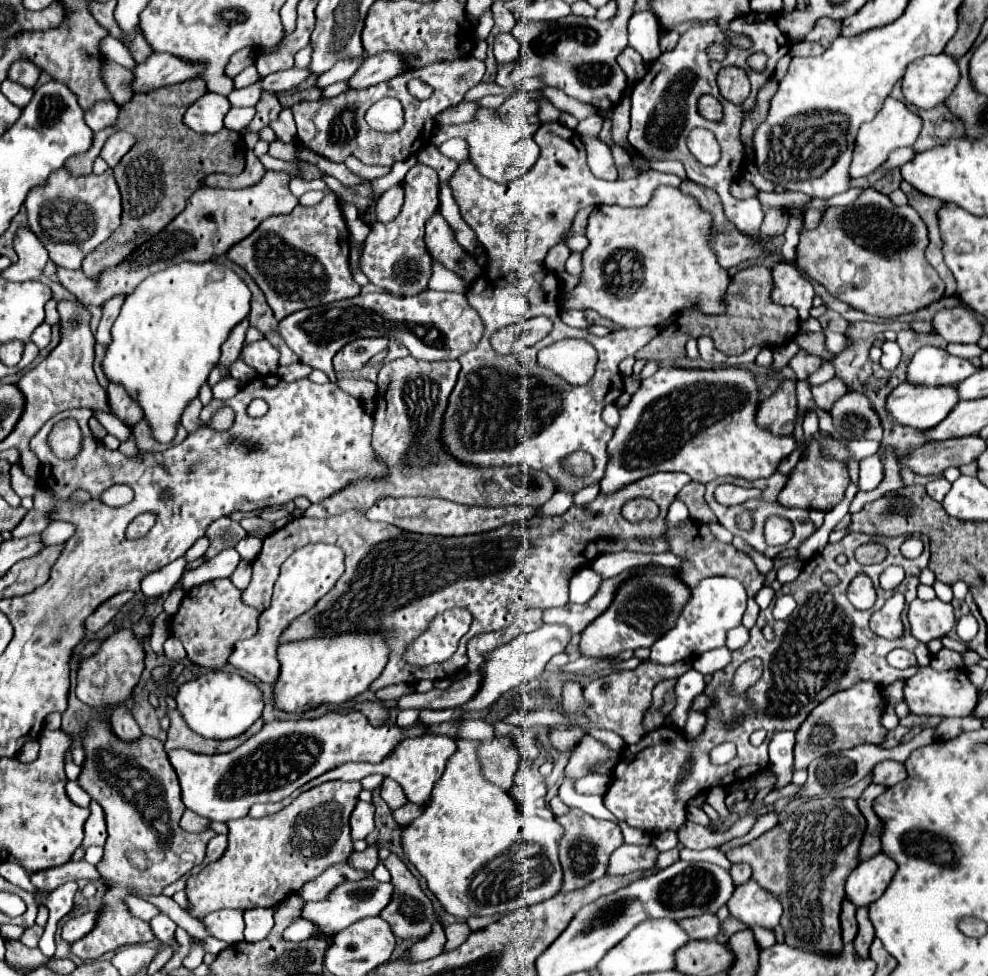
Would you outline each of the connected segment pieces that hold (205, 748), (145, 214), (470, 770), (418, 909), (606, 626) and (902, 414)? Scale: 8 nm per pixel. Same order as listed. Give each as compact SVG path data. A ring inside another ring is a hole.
M169 711L169 721L171 721L171 727L167 731L167 743L165 743L167 751L169 749L189 749L193 753L207 753L207 755L233 751L243 741L247 741L251 735L255 735L263 727L263 723L265 723L263 719L259 719L243 735L239 735L235 739L229 739L229 741L211 741L211 739L203 739L197 733L193 733L185 725L185 721L183 721L183 717L181 717L179 711Z
M195 79L137 93L131 103L119 106L115 126L135 135L135 147L131 147L131 151L113 169L115 181L123 195L121 227L83 259L81 269L85 275L95 279L105 267L121 263L137 245L145 243L169 225L185 209L187 199L203 185L207 175L239 175L243 171L247 147L241 135L233 131L199 135L183 123L183 111L187 111L187 107L191 107L191 103L205 93L209 93L209 89L203 79Z
M457 741L457 751L447 761L445 773L433 787L431 801L425 805L421 817L413 819L403 831L403 849L409 861L425 877L429 891L439 899L443 909L455 917L469 919L471 915L495 915L507 913L531 903L539 903L559 893L563 871L557 857L557 839L563 835L563 827L551 819L521 819L521 813L515 801L483 779L481 767L477 761L475 741ZM475 875L475 891L469 891L469 885ZM533 889L533 897L519 897L523 891Z
M389 855L387 861L383 861L383 865L389 869L391 873L391 883L395 887L393 891L393 897L391 897L391 903L379 913L379 917L383 921L389 923L391 931L395 937L401 937L401 939L411 939L411 941L417 941L417 939L423 939L431 933L431 927L433 923L437 921L437 915L433 913L433 907L431 907L431 901L429 897L421 891L419 887L419 881L413 877L413 873L407 869L407 865L397 857L397 855Z
M647 567L623 583L611 607L581 633L579 653L583 657L617 657L627 649L635 651L639 647L651 647L665 631L675 627L675 621L689 597L691 591L679 583L677 571L669 567Z
M901 383L891 391L887 409L901 425L931 429L949 415L955 403L961 401L957 389L957 383L947 387L919 387L915 383Z

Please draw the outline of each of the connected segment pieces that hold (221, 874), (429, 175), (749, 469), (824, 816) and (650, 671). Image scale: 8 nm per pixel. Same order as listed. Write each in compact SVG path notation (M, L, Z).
M327 781L305 793L301 793L291 805L281 809L275 815L263 819L241 817L227 823L229 827L229 847L225 855L207 865L199 875L191 875L185 885L187 895L187 913L195 919L203 919L217 909L255 909L255 907L273 907L275 903L285 901L289 895L297 893L307 881L321 875L329 865L347 861L353 853L351 835L349 835L349 815L355 809L357 795L361 785L357 781Z
M417 163L411 167L403 179L405 203L401 213L388 223L376 222L371 226L371 235L365 239L361 255L361 271L367 279L387 293L399 297L419 295L427 289L431 277L431 255L425 247L425 223L439 207L439 179L435 169Z
M665 365L649 379L641 381L639 391L631 397L629 405L621 409L621 423L607 445L609 463L601 479L601 493L613 493L633 481L659 471L683 471L693 481L709 483L717 477L743 477L757 481L771 477L779 463L797 449L795 435L775 435L757 425L759 387L755 375L747 369L713 367L713 369L687 369Z
M833 799L807 801L787 821L759 839L725 853L731 863L749 863L755 881L781 899L785 943L805 951L837 953L841 949L839 913L845 899L845 881L859 865L859 847L867 827L859 809L857 815L833 813L839 813L839 805L833 805Z
M643 661L639 663L639 667L631 669L631 671L621 671L621 673L613 673L607 677L599 677L593 679L585 689L583 695L589 701L589 709L585 715L567 715L571 721L575 721L581 727L599 727L599 729L611 729L615 731L619 737L623 737L623 741L627 745L637 743L643 735L645 729L641 725L643 721L643 713L645 709L651 705L651 691L657 683L661 683L663 679L669 677L679 677L683 673L687 673L691 669L691 663L671 663L671 665L661 665L661 663L651 663L651 661Z

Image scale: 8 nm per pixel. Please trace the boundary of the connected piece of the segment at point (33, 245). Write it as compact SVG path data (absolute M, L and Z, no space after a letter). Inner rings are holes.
M19 229L15 235L15 251L19 261L7 267L1 277L7 281L37 281L43 275L45 263L49 261L41 241L29 229Z

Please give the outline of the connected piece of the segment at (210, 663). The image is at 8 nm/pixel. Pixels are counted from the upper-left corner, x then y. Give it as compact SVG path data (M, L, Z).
M215 579L201 584L201 587L194 587L185 594L185 599L183 599L177 615L171 617L171 633L183 641L183 647L187 651L187 657L195 665L209 667L209 669L221 669L227 663L227 657L229 657L235 641L249 639L249 637L255 635L259 615L261 615L259 609L255 609L251 605L245 605L241 601L241 591L229 579Z

